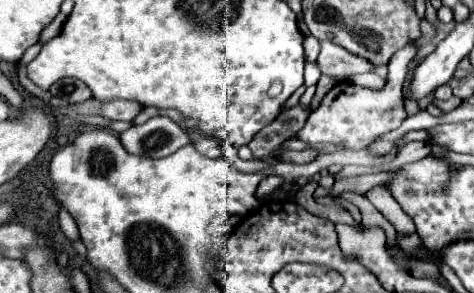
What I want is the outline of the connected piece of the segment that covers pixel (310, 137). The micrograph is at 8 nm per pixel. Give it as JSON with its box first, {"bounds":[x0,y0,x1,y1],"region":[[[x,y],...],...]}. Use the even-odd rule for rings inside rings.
{"bounds":[298,44,416,149],"region":[[[415,44],[400,49],[388,63],[388,77],[384,89],[368,89],[360,87],[348,81],[336,83],[326,97],[322,99],[320,107],[314,109],[306,121],[306,125],[300,129],[298,137],[308,143],[332,143],[332,145],[344,145],[346,149],[364,149],[384,133],[400,127],[400,123],[406,119],[404,103],[402,103],[402,87],[406,81],[408,65],[414,59],[416,53]]]}

